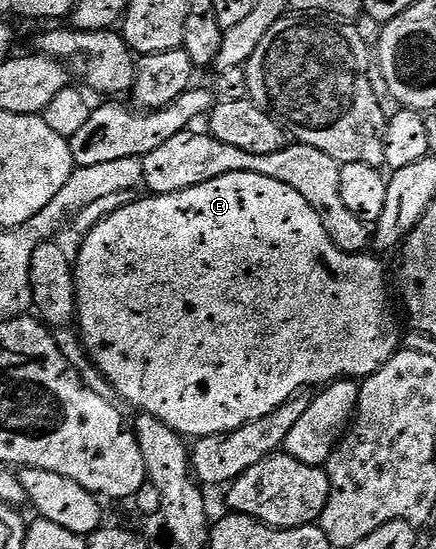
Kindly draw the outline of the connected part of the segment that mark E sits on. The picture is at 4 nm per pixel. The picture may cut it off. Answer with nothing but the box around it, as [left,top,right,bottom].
[73,173,399,439]

